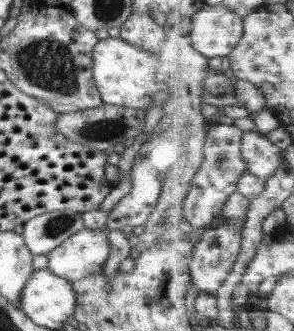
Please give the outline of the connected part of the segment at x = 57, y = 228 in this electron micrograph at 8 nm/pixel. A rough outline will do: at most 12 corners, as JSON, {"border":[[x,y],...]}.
{"border":[[62,209],[25,221],[31,255],[46,256],[83,225]]}

